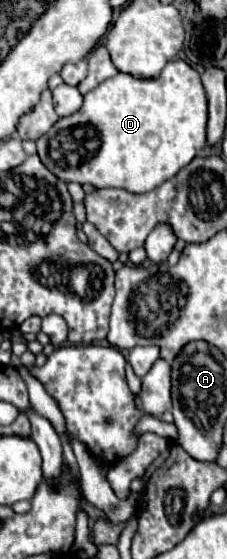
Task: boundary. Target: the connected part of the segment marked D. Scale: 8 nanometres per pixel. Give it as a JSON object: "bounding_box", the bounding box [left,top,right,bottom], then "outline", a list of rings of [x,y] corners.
{"bounding_box":[36,59,208,193],"outline":[[[172,59],[166,63],[166,67],[162,69],[162,73],[156,77],[156,79],[138,79],[130,73],[118,73],[106,81],[102,81],[96,89],[92,89],[90,93],[84,95],[84,103],[82,107],[68,115],[68,117],[62,117],[56,125],[52,125],[52,129],[48,131],[48,145],[46,145],[46,135],[42,135],[36,145],[38,145],[38,157],[42,159],[42,163],[46,165],[48,171],[52,171],[58,179],[62,181],[76,181],[76,183],[90,183],[94,187],[118,187],[118,189],[126,189],[130,193],[148,193],[156,187],[160,187],[164,181],[172,179],[184,165],[188,165],[206,145],[206,123],[208,123],[208,97],[206,97],[206,91],[204,91],[204,85],[200,81],[200,75],[196,69],[192,69],[186,61],[182,59]]]}

